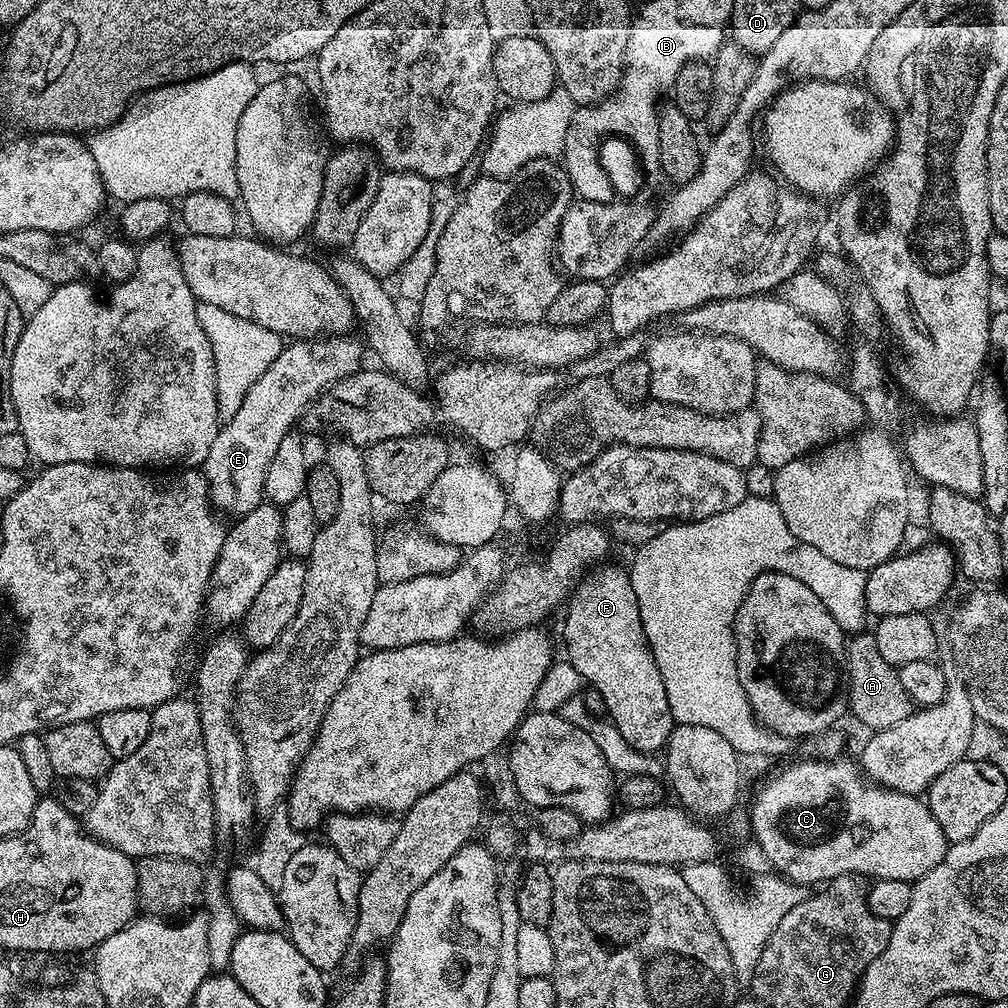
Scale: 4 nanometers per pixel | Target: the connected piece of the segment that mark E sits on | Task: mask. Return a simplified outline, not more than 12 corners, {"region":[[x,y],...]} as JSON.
{"region":[[347,335],[281,347],[202,465],[217,509],[265,499],[270,462],[361,371]]}

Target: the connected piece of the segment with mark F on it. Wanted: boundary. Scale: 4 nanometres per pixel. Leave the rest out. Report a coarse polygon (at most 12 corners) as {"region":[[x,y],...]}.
{"region":[[631,575],[566,601],[566,658],[645,754],[674,727]]}

